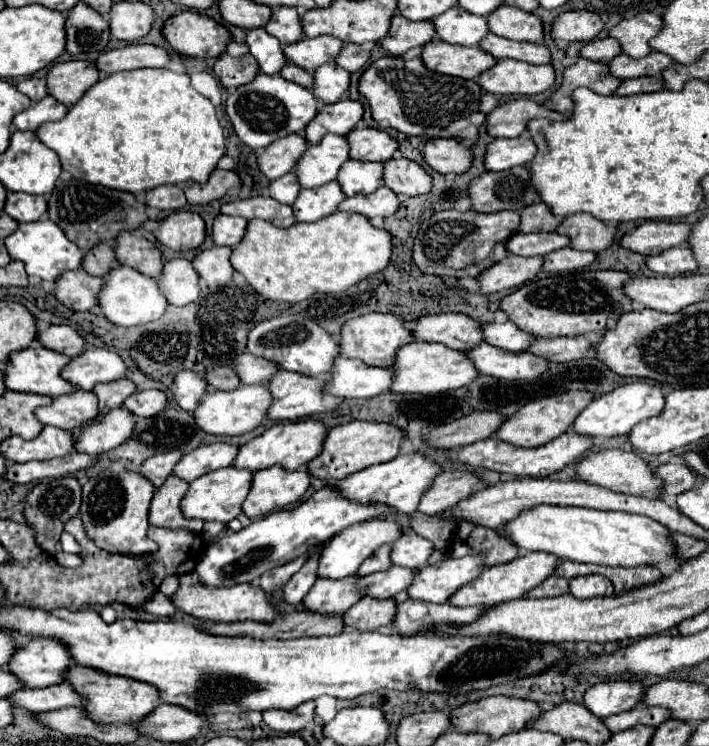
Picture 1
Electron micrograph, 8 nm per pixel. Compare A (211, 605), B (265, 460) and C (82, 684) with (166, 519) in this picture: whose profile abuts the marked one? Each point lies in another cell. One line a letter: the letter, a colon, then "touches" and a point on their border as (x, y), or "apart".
A: apart
B: apart
C: apart

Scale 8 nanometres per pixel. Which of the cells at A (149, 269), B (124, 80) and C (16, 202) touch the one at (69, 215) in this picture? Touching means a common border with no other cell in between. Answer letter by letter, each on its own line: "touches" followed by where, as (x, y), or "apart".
A: touches (123, 233)
B: touches (107, 186)
C: touches (47, 208)

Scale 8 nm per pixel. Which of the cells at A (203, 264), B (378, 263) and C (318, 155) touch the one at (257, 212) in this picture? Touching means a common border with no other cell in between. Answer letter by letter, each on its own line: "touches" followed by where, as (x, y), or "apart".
A: apart
B: touches (272, 223)
C: apart

